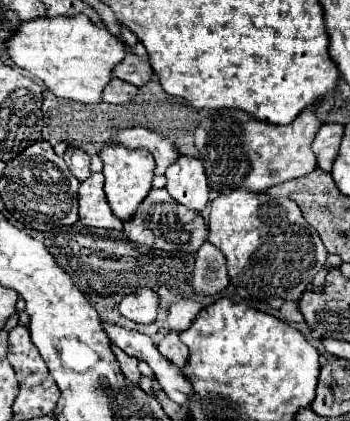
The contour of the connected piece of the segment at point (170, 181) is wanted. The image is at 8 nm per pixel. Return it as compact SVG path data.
M179 156L165 172L167 192L183 206L201 212L209 200L209 186L199 158Z

